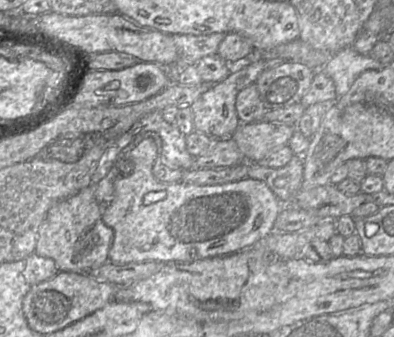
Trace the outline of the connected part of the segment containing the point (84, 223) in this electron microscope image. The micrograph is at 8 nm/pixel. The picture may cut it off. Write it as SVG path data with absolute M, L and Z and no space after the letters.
M95 185L59 200L47 212L38 233L35 253L52 259L59 271L89 274L108 261L114 231L102 220L102 208L95 198Z

